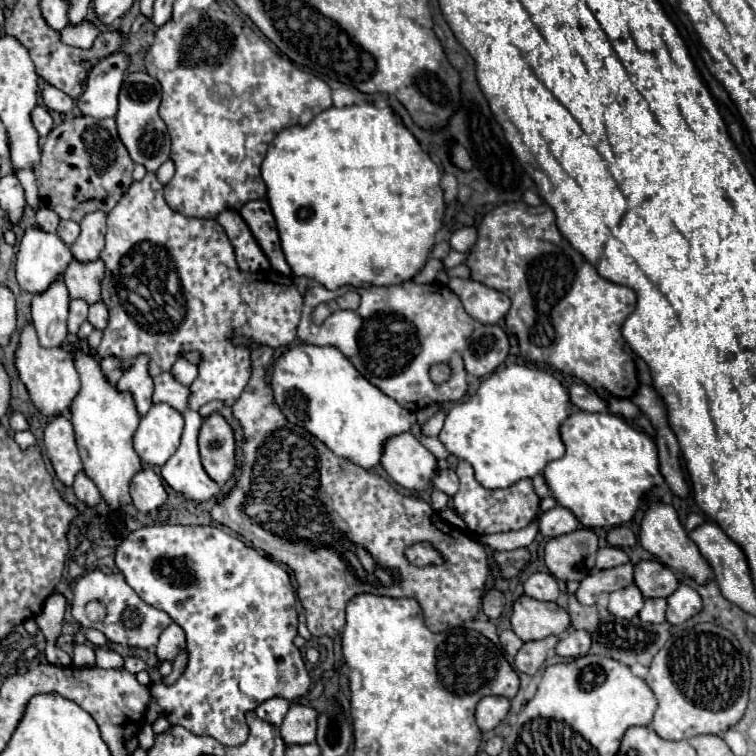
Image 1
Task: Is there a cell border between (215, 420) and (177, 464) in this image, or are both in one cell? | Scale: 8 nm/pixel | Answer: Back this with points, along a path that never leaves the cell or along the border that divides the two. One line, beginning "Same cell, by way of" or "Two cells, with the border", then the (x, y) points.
Two cells, with the border (202, 419), (202, 426), (198, 433), (200, 459), (205, 472), (222, 487)

